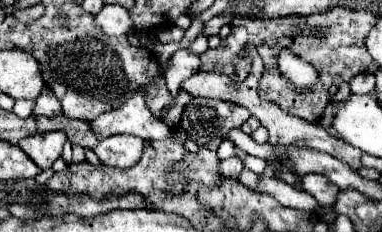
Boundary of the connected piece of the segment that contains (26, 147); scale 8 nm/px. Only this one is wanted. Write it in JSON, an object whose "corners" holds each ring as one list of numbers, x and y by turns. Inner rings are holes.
{"corners":[[49,131,49,133,37,133,31,137,25,137,23,141,19,141,19,147,41,169,49,169,61,157,65,141,67,141,67,135,63,131]]}

